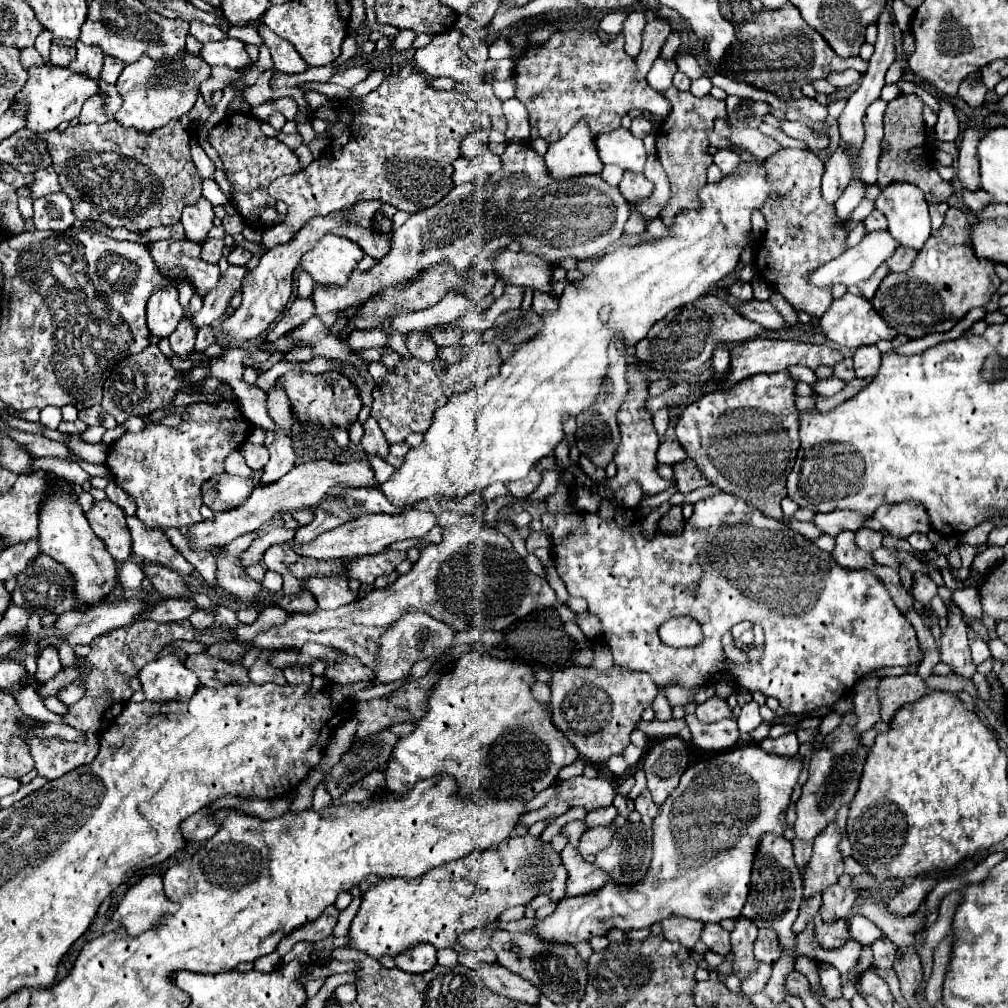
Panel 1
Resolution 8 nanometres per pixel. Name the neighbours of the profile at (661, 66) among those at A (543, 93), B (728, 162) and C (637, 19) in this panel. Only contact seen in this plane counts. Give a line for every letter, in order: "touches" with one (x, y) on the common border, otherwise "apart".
A: touches (650, 85)
B: apart
C: apart

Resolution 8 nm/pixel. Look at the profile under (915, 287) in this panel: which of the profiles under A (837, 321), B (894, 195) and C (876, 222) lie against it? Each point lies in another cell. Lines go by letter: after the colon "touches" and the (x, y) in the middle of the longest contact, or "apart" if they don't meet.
A: touches (883, 318)
B: touches (924, 243)
C: apart

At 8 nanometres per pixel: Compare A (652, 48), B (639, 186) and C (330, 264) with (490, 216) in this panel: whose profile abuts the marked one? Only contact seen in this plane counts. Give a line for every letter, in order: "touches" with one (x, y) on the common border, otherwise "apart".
A: apart
B: touches (623, 196)
C: touches (337, 284)

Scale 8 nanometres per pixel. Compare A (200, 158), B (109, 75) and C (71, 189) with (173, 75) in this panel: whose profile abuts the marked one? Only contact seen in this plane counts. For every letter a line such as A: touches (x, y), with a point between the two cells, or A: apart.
A: apart
B: touches (119, 74)
C: touches (143, 131)

